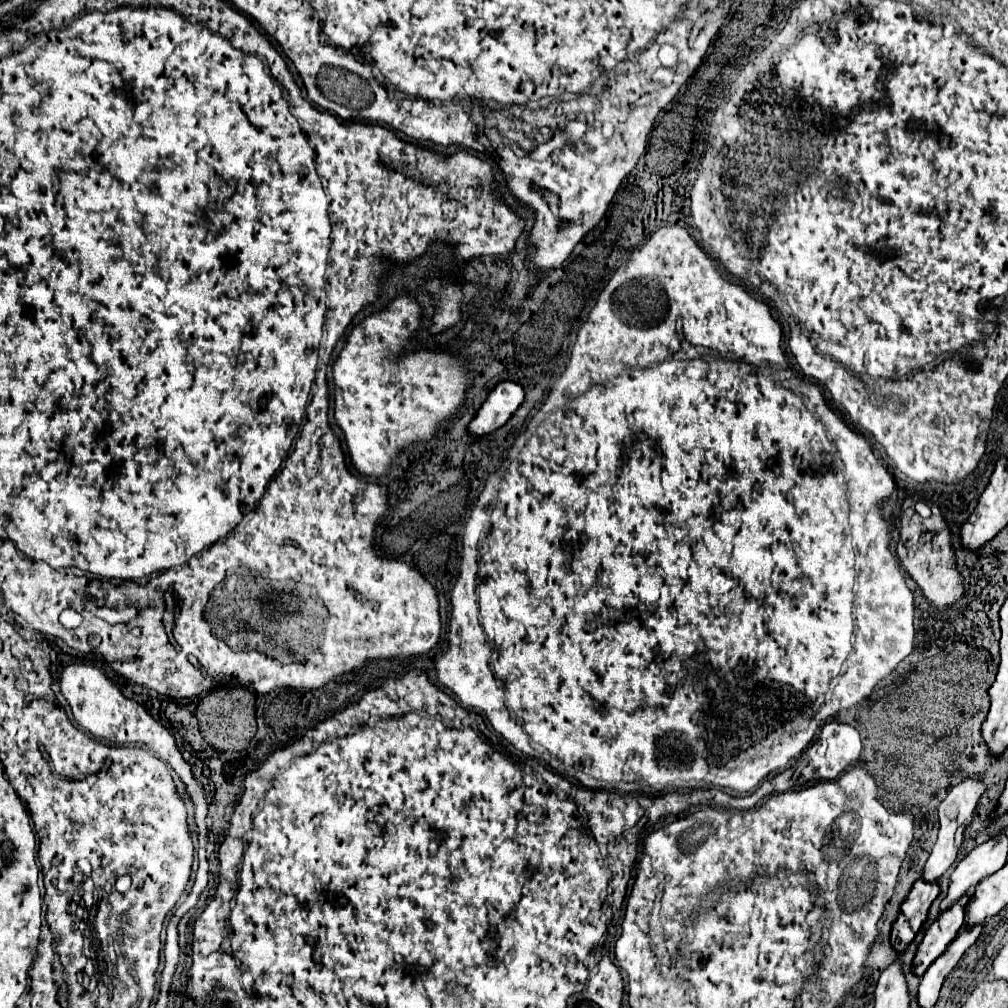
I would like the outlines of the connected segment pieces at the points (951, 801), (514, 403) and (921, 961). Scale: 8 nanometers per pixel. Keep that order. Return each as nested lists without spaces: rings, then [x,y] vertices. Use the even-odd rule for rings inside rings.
[[[966,778],[964,782],[960,782],[958,786],[954,786],[950,790],[950,794],[944,798],[944,802],[940,804],[938,808],[938,816],[940,816],[940,830],[938,830],[938,840],[930,852],[930,858],[924,866],[924,872],[922,872],[922,880],[926,882],[936,882],[954,862],[956,862],[956,856],[958,856],[958,848],[962,844],[962,834],[964,834],[964,828],[972,822],[972,812],[978,804],[978,798],[980,794],[984,792],[984,784],[980,778]]]
[[[502,382],[498,384],[488,400],[484,402],[484,406],[478,410],[476,418],[470,422],[468,430],[470,434],[476,436],[486,436],[490,432],[494,432],[496,428],[504,426],[512,414],[520,408],[520,404],[524,402],[524,388],[516,382]]]
[[[970,896],[962,898],[958,904],[948,908],[946,912],[940,914],[940,918],[926,930],[922,944],[918,946],[918,952],[912,960],[912,968],[916,976],[922,976],[928,966],[946,952],[948,944],[956,938],[958,930],[964,926],[964,910],[966,910],[966,900]]]

